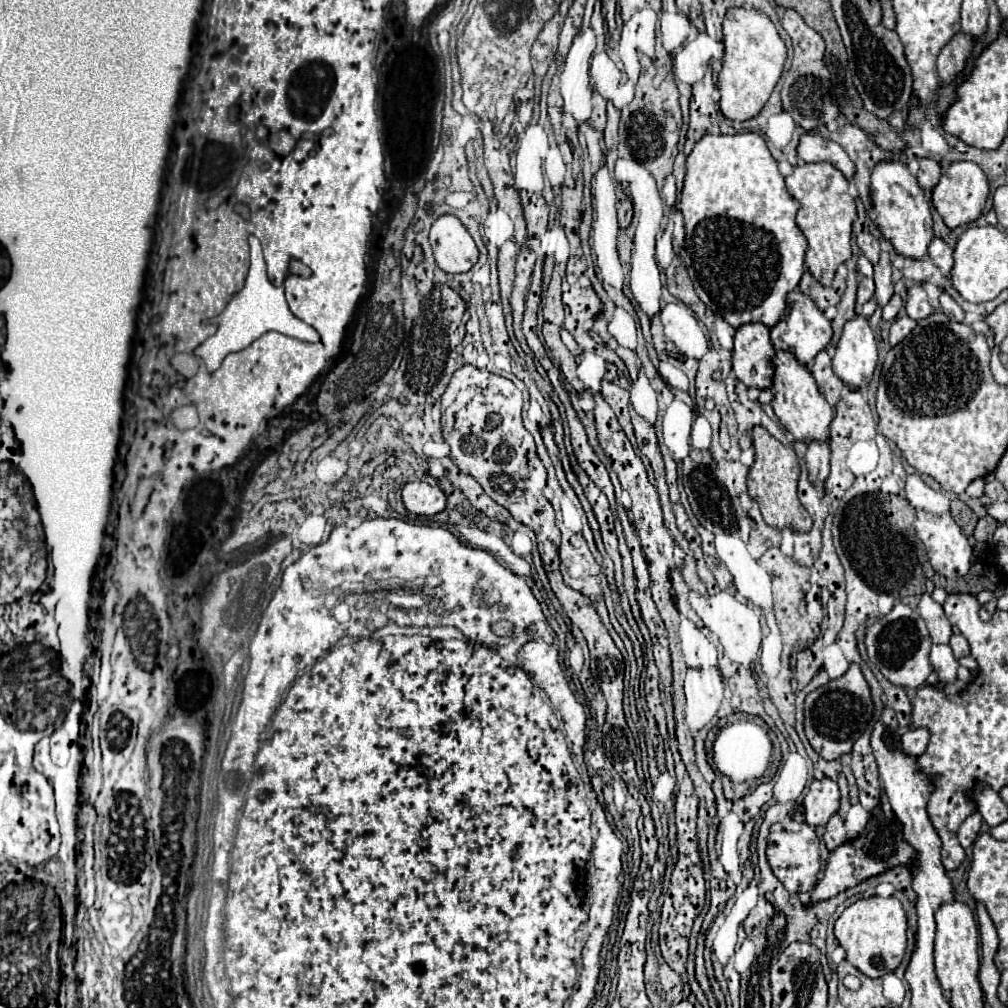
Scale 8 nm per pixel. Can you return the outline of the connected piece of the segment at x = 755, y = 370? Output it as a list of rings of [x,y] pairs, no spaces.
[[[743,324],[735,334],[733,372],[749,388],[771,386],[771,340],[769,328],[759,324]]]

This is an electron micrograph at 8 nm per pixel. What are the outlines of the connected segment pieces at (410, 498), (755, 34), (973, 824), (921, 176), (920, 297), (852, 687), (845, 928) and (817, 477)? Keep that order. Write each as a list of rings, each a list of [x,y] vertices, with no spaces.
[[[407,482],[403,488],[405,508],[413,514],[433,516],[445,510],[445,494],[439,486],[429,486],[427,482]]]
[[[731,8],[723,20],[723,68],[719,72],[721,112],[729,120],[749,120],[769,100],[787,58],[787,48],[767,14],[747,8]]]
[[[973,812],[973,814],[971,814],[971,816],[969,816],[969,818],[961,824],[961,828],[958,830],[957,838],[964,849],[973,845],[975,839],[979,835],[982,823],[983,819],[981,814]]]
[[[921,158],[919,160],[919,172],[917,172],[917,180],[925,190],[933,190],[933,186],[939,182],[941,178],[941,164],[935,158]]]
[[[913,286],[907,290],[907,300],[905,300],[905,312],[913,320],[923,320],[929,314],[933,314],[933,308],[927,304],[927,294],[923,286]]]
[[[851,664],[851,668],[837,680],[831,680],[829,684],[817,688],[805,698],[805,734],[813,750],[823,760],[837,760],[843,754],[851,752],[853,742],[863,734],[873,714],[873,700],[869,694],[867,680],[863,678],[857,664]]]
[[[893,896],[861,898],[845,908],[843,914],[837,918],[835,936],[847,952],[847,962],[851,962],[865,976],[879,978],[883,974],[889,974],[901,964],[907,948],[907,920],[903,906]]]
[[[813,440],[811,444],[807,444],[805,462],[811,474],[811,482],[823,484],[829,474],[829,444],[819,440]]]

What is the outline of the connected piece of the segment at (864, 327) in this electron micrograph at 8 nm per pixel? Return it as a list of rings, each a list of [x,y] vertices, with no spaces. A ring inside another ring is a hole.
[[[855,316],[843,326],[833,356],[835,374],[851,388],[867,386],[877,364],[877,346],[873,330],[865,316]]]

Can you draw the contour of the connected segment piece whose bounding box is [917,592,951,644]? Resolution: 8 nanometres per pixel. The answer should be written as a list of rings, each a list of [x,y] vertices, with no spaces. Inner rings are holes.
[[[925,592],[925,594],[921,594],[921,600],[917,604],[917,612],[925,620],[933,644],[947,644],[949,638],[951,638],[951,624],[949,624],[947,616],[945,616],[943,606],[937,604],[931,598],[931,594]]]

